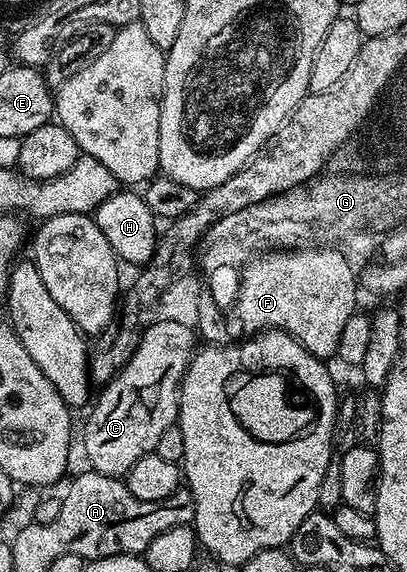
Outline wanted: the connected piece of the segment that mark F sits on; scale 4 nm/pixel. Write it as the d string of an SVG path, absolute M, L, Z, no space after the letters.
M335 247L289 249L249 255L239 265L240 278L230 286L232 296L203 297L196 328L207 343L233 345L246 335L275 329L286 331L320 359L335 357L344 324L359 309L359 279Z

